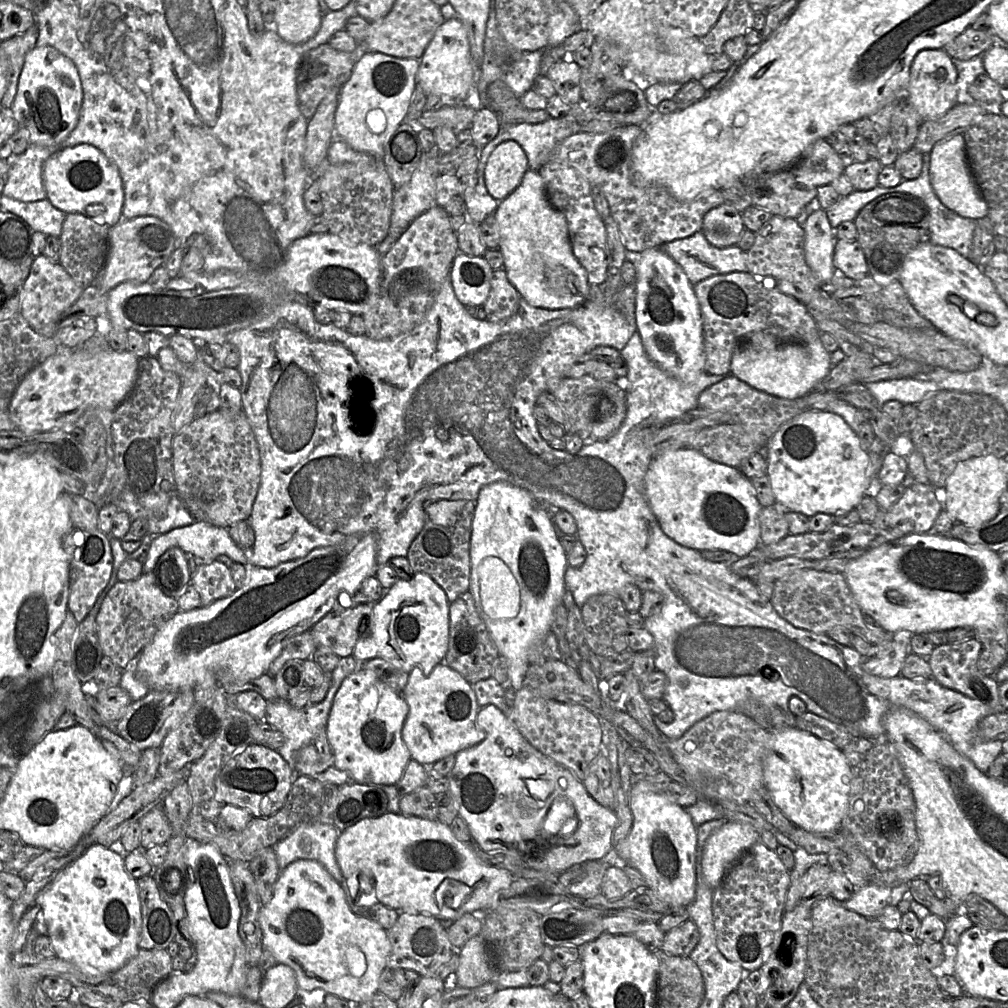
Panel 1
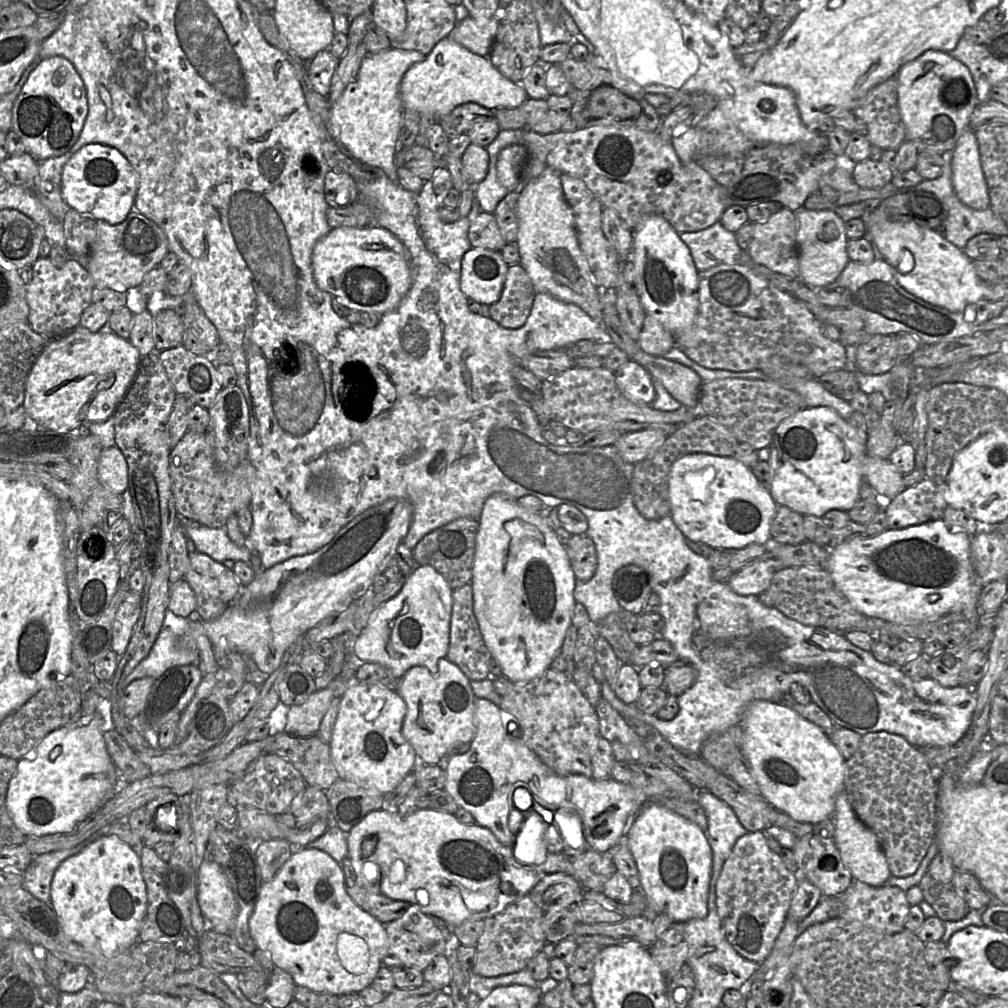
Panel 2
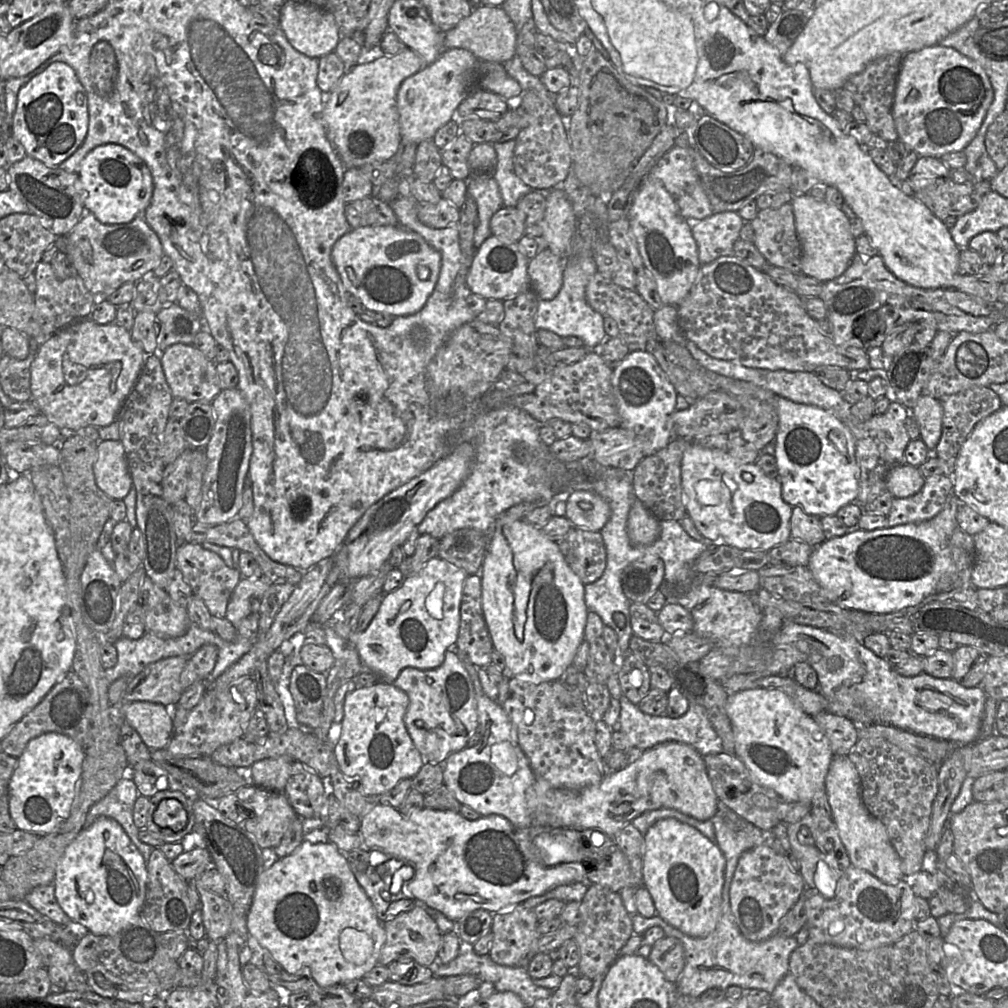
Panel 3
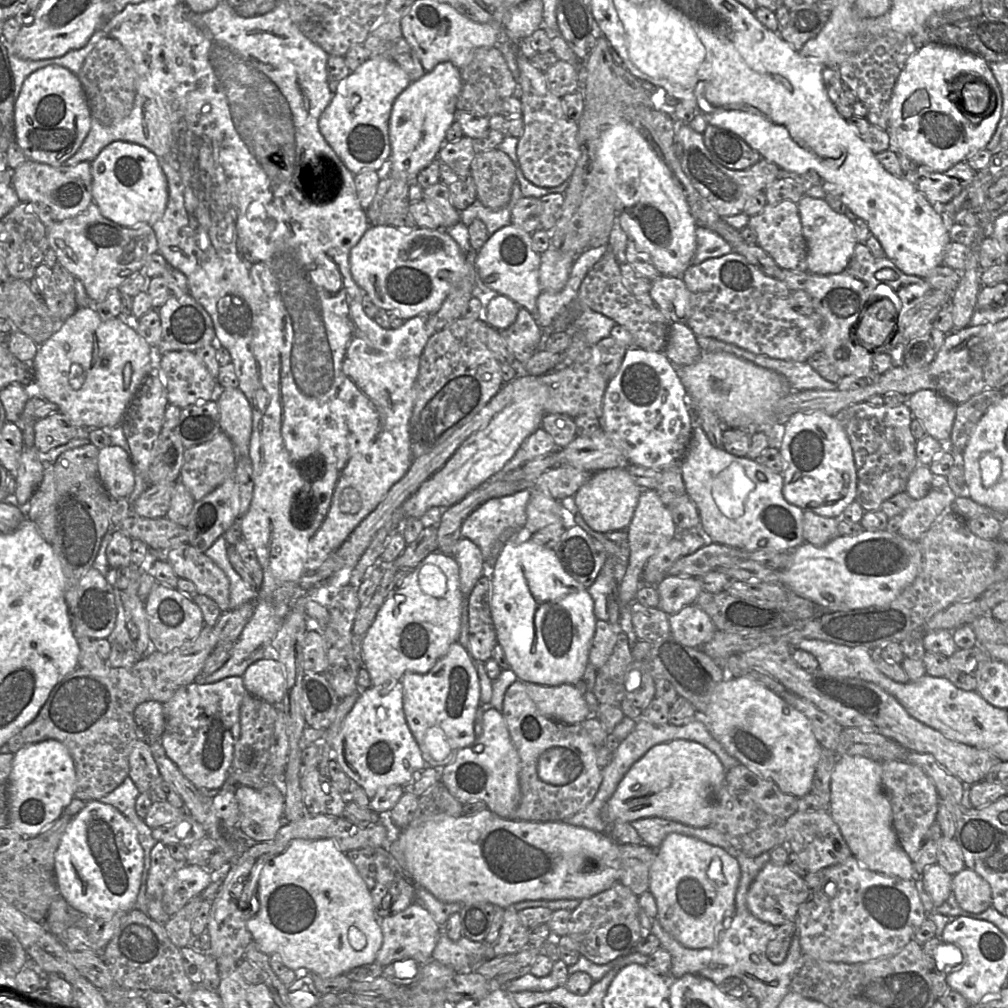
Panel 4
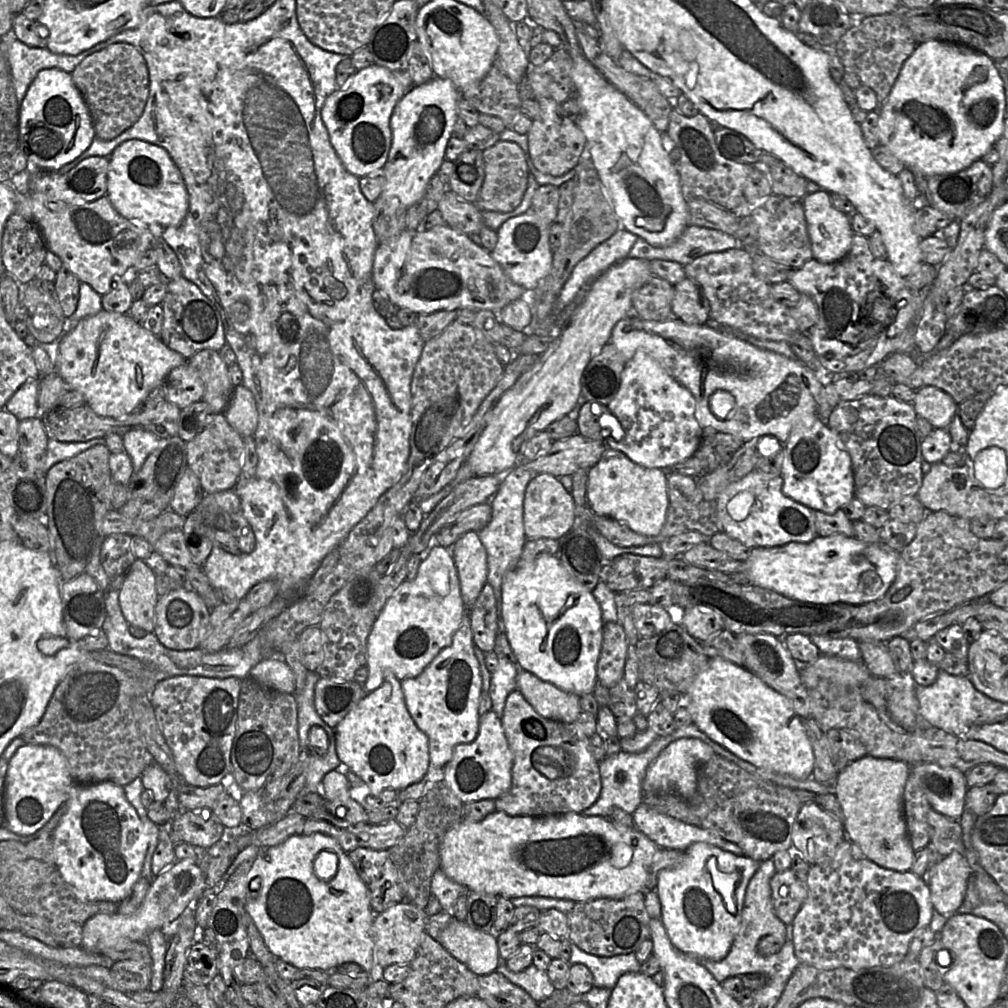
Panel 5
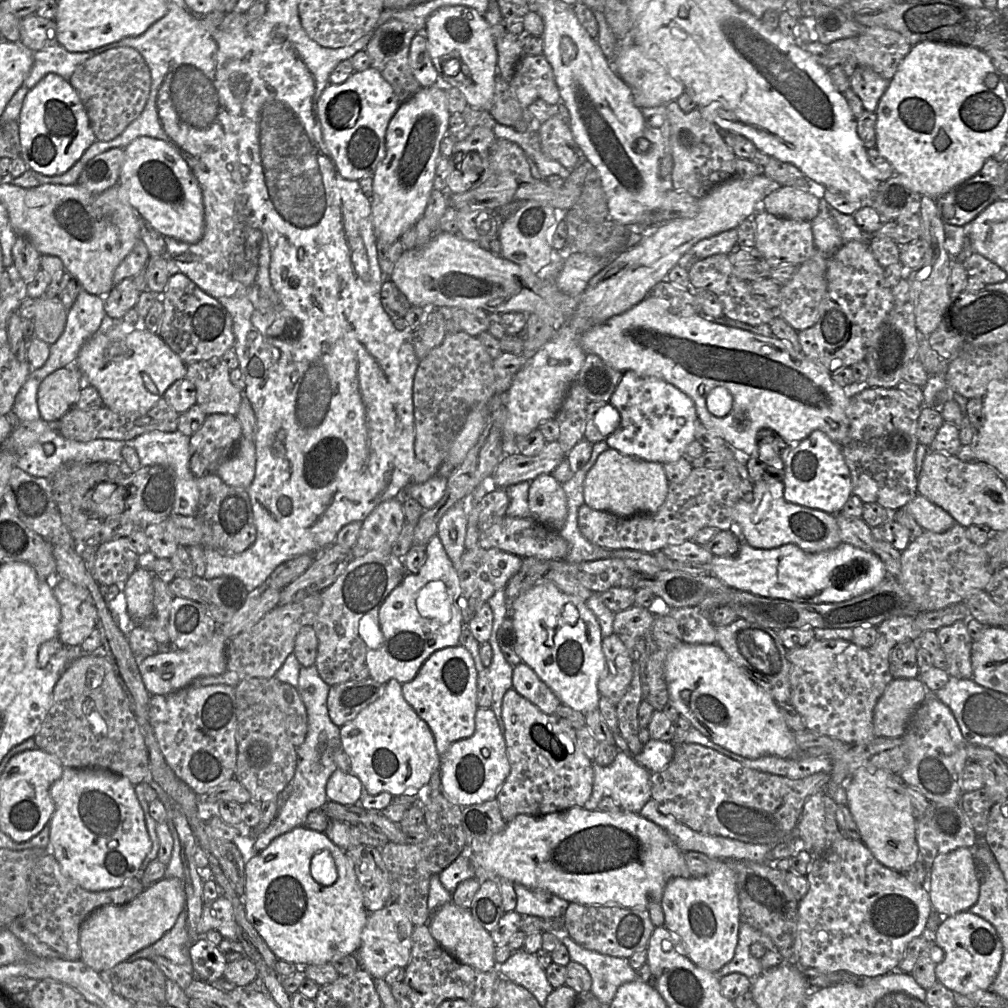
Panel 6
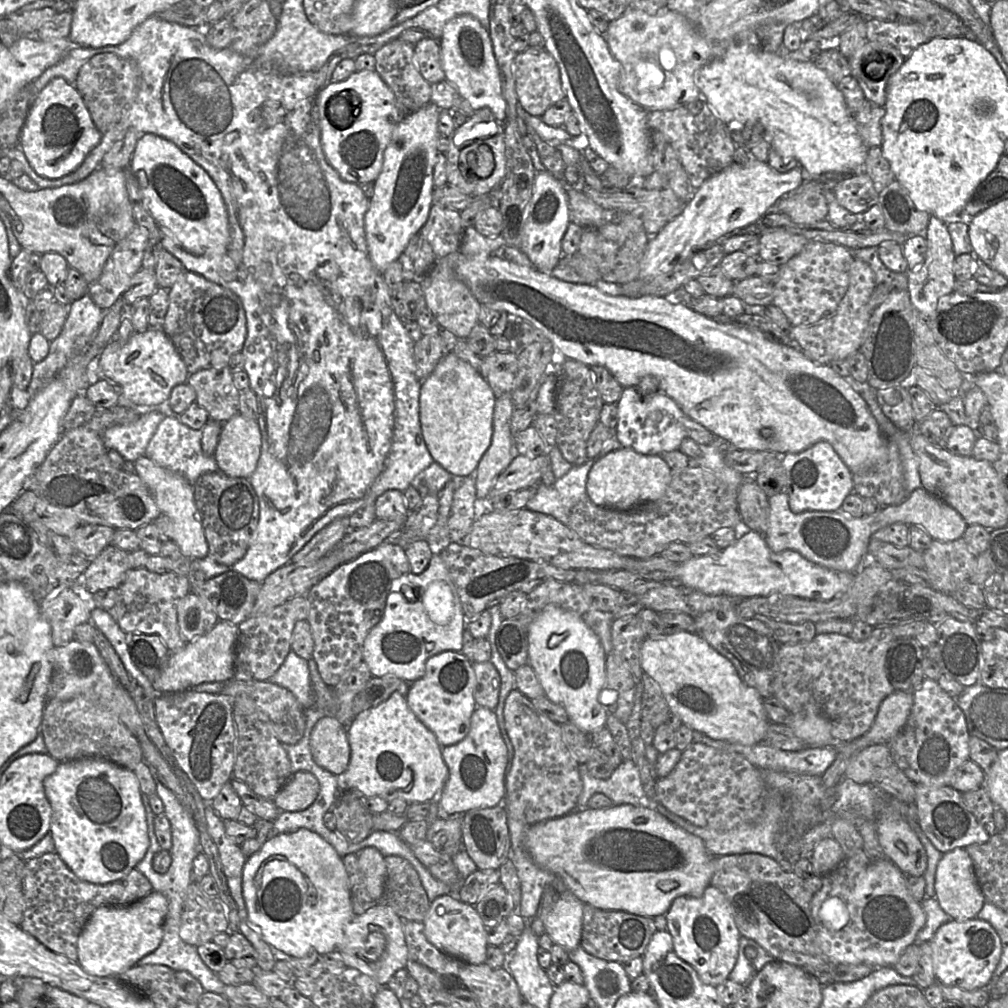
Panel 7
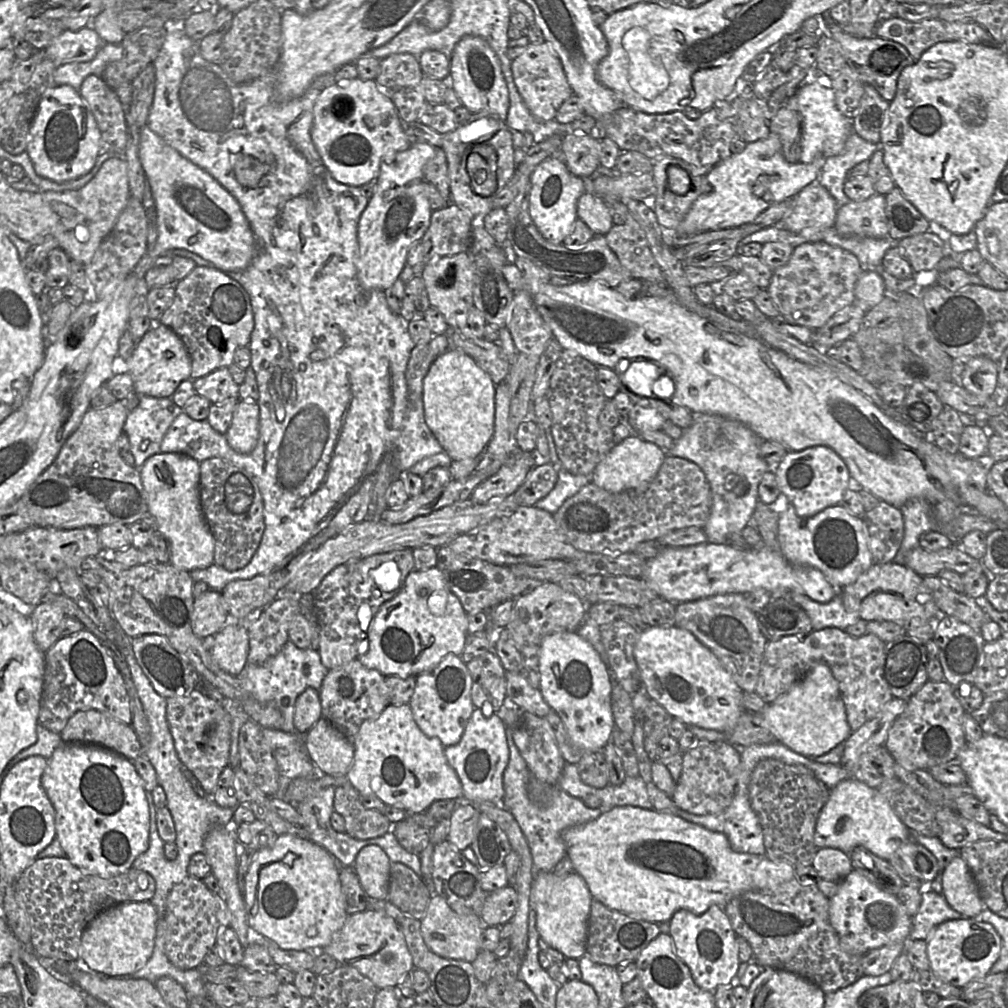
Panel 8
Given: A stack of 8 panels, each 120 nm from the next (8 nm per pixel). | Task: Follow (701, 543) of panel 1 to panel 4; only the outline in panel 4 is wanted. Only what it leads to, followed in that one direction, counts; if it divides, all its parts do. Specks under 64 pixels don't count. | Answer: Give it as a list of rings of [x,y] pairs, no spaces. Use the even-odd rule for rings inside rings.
[[[699,424],[692,427],[680,470],[685,494],[697,506],[702,530],[714,543],[746,552],[788,551],[804,543],[803,510],[783,497],[782,474],[770,471],[756,460],[735,457],[713,446]]]

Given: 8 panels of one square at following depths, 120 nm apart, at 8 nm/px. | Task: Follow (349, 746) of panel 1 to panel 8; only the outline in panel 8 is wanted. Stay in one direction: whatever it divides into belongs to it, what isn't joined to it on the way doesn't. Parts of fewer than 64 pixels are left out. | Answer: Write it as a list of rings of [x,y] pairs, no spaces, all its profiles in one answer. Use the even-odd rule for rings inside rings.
[[[389,704],[377,718],[365,720],[352,743],[353,763],[345,776],[361,795],[376,795],[386,805],[407,810],[407,814],[427,811],[427,808],[437,800],[463,797],[461,781],[444,755],[444,745],[438,738],[428,737],[422,732],[409,704]]]

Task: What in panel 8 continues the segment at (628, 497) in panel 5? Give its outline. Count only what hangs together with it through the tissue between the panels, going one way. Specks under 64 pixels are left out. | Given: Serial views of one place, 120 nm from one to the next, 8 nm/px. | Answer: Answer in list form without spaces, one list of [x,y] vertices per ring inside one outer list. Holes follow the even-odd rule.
[[[632,435],[614,445],[609,453],[598,463],[590,482],[612,492],[618,493],[630,489],[645,489],[656,477],[666,454],[655,444],[646,442],[638,435]]]

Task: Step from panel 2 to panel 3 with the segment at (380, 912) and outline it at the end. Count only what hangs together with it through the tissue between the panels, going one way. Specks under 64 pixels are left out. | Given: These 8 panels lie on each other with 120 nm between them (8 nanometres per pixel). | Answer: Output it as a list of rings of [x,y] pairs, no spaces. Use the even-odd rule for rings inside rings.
[[[362,846],[343,853],[358,883],[371,900],[379,920],[386,921],[391,904],[404,898],[403,893],[400,892],[406,876],[406,871],[402,869],[404,862],[386,853],[380,847]]]

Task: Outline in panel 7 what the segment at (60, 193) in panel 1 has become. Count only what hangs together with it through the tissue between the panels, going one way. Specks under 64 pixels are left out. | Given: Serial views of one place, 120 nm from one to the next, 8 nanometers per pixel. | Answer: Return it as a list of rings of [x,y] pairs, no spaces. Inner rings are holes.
[[[152,133],[141,134],[141,137],[138,139],[135,150],[131,157],[129,169],[132,171],[138,183],[147,209],[150,212],[151,216],[156,221],[158,228],[162,234],[162,237],[169,238],[174,242],[175,245],[195,255],[204,255],[204,256],[220,255],[225,252],[230,242],[230,228],[227,208],[219,189],[217,188],[214,181],[211,179],[211,177],[207,174],[207,172],[204,169],[202,169],[199,165],[197,165],[185,153],[183,153],[175,144],[173,144],[172,142],[163,137],[160,137]]]

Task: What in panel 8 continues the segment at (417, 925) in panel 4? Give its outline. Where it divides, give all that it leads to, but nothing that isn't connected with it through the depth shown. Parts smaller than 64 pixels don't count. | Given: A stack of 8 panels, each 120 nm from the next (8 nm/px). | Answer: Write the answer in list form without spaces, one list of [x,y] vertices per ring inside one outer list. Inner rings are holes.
[[[366,909],[348,915],[343,927],[322,952],[334,957],[339,965],[353,967],[379,989],[396,987],[401,978],[415,968],[405,938],[395,921],[385,912]]]

